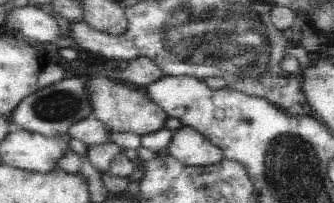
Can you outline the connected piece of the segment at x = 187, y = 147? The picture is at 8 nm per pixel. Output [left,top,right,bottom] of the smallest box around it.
[168,125,225,166]

